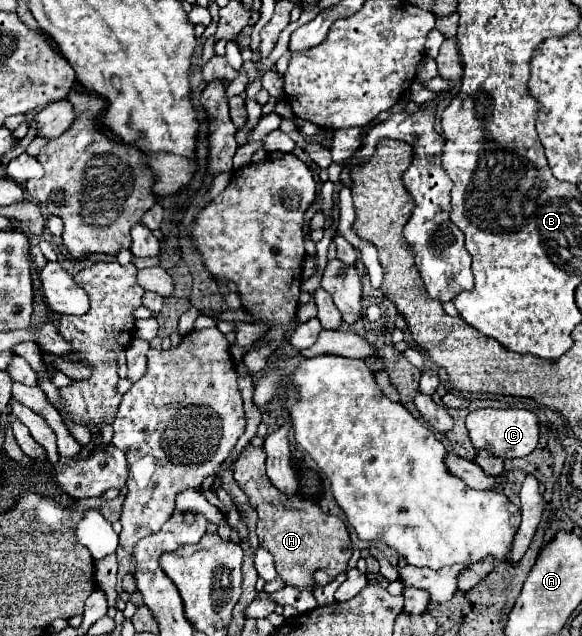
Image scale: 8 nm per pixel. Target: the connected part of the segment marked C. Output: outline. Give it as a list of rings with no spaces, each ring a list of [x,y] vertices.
[[[477,409],[467,415],[467,431],[475,449],[487,449],[501,459],[527,457],[539,443],[539,419],[527,409]]]

